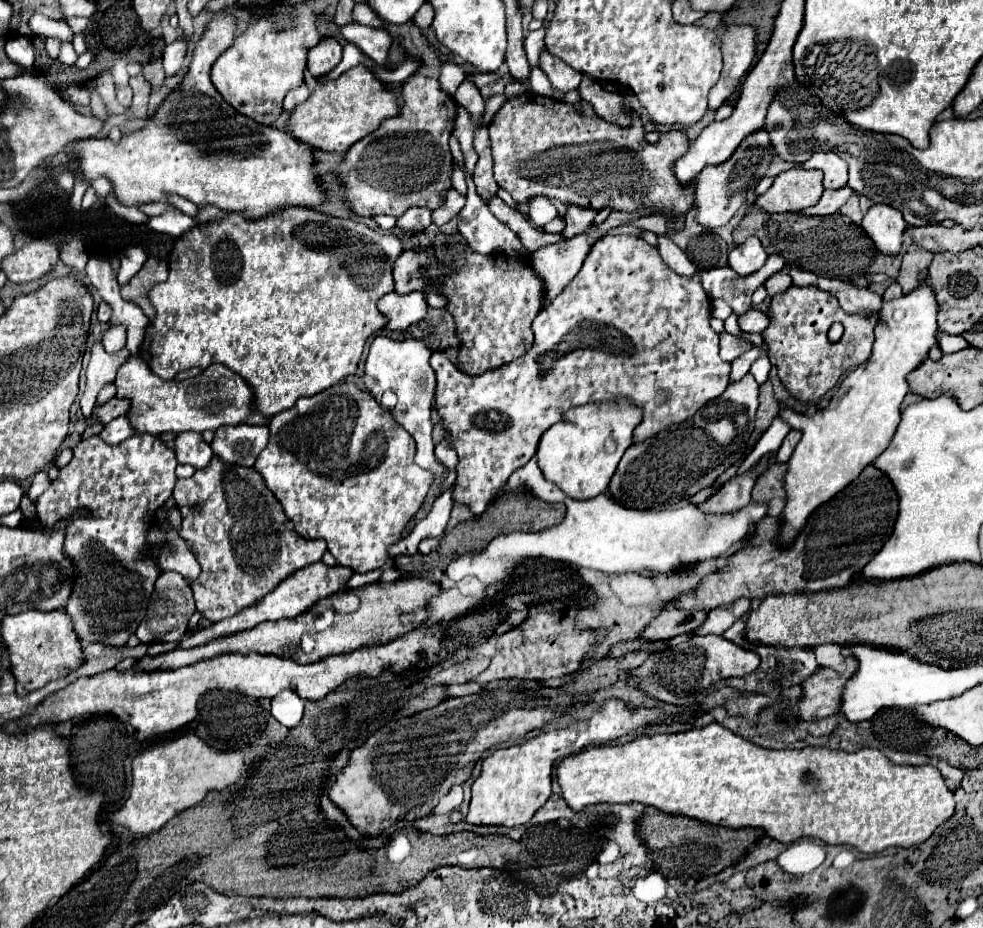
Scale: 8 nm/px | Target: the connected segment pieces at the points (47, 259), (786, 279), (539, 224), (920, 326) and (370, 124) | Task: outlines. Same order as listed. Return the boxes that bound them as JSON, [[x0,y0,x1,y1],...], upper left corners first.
[[2,244,60,284],[764,272,790,296],[528,196,558,228],[778,282,940,544],[288,64,398,152]]

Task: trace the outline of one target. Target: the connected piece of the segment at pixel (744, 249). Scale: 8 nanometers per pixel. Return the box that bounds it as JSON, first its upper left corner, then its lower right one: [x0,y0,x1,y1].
[728,238,768,276]

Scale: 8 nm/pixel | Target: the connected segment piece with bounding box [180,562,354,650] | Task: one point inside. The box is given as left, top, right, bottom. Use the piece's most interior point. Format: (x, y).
(299, 591)

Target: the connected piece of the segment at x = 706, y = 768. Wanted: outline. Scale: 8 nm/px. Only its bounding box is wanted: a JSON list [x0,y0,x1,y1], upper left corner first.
[558,724,954,854]

